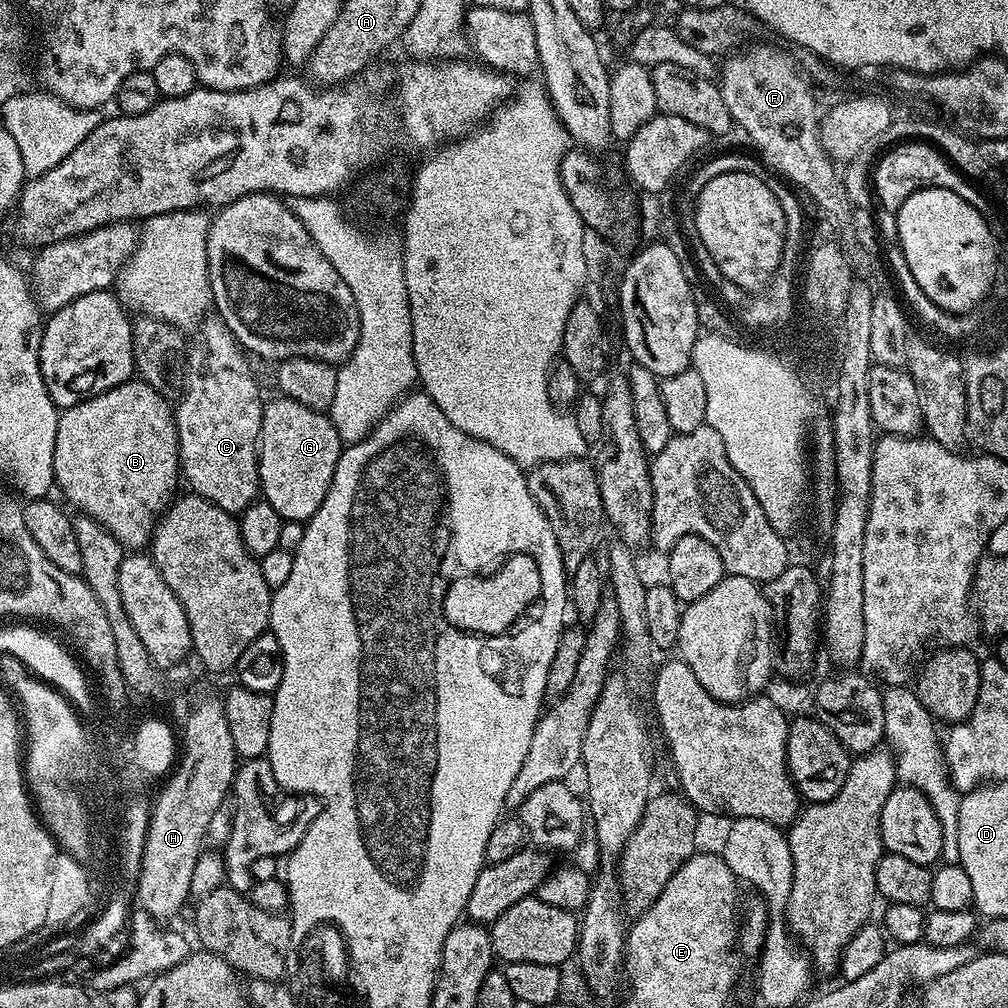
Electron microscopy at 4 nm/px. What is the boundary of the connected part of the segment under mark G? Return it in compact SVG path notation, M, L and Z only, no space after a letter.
M287 396L268 400L260 431L260 492L278 510L281 518L307 522L322 506L332 485L334 470L342 451L338 430L323 412L315 412Z

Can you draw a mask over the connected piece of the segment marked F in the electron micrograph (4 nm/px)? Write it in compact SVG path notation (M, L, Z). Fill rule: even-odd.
M756 47L729 55L723 61L718 83L726 110L730 110L735 127L741 128L752 139L753 146L760 148L760 160L791 185L804 185L826 212L827 223L842 226L855 213L846 190L839 185L837 165L820 145L820 120L816 116L816 100L808 89L809 81L803 75L800 77L791 62L776 49Z

